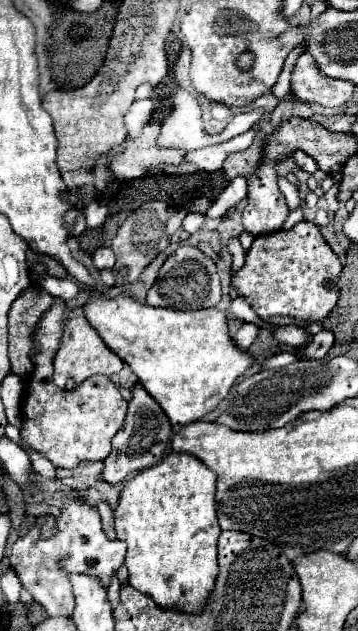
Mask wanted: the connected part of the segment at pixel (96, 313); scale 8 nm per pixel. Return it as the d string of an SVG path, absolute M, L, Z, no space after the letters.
M118 296L112 300L90 298L84 312L106 346L134 370L138 382L162 406L174 432L190 418L204 418L216 410L234 382L254 366L254 358L234 344L228 318L218 308L152 308L130 296Z

